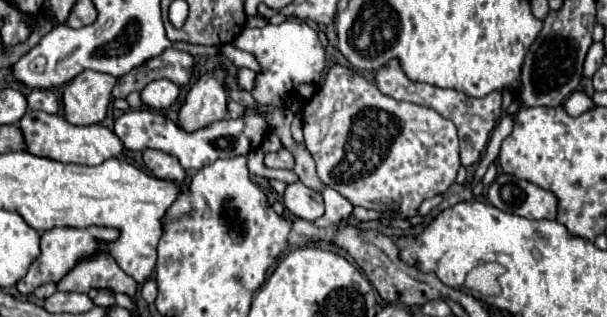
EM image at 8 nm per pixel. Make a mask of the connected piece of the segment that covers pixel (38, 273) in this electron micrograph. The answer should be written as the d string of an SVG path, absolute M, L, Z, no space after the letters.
M52 228L48 232L44 232L40 236L40 256L32 262L28 274L16 284L16 290L20 294L32 294L36 286L44 284L44 282L58 282L78 260L86 258L86 256L92 256L94 252L98 252L100 248L104 248L104 244L98 244L94 240L102 240L102 242L108 242L108 240L116 240L118 238L118 230L114 228L84 228L84 230L78 230L78 228Z

